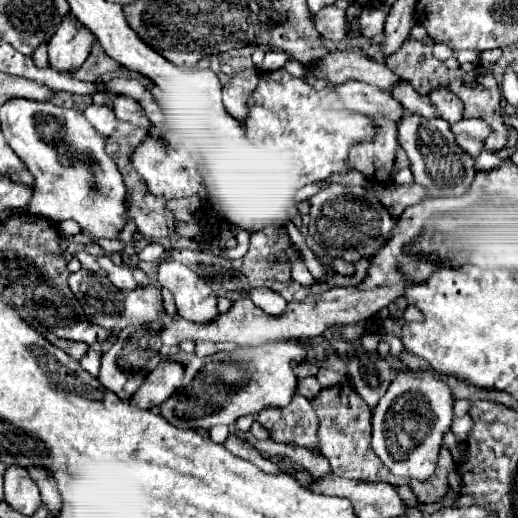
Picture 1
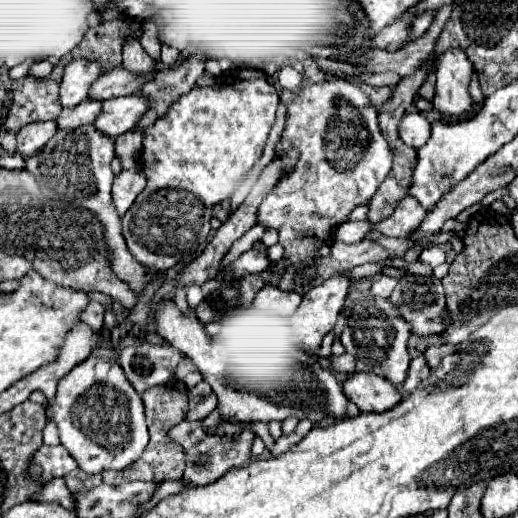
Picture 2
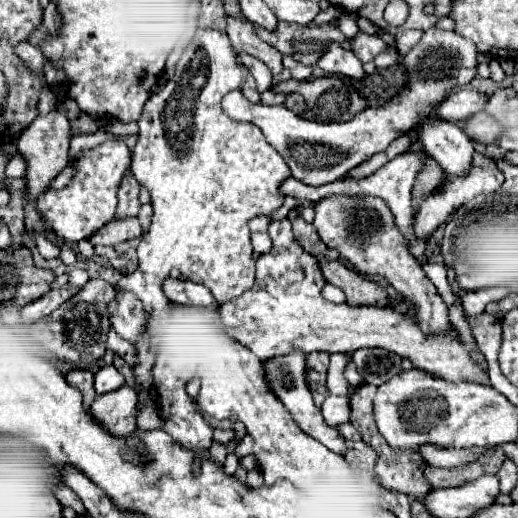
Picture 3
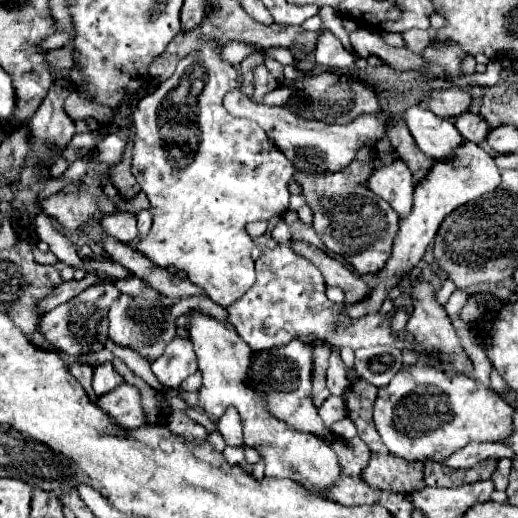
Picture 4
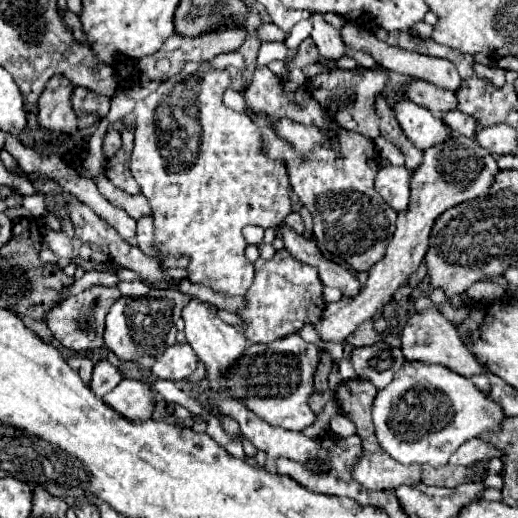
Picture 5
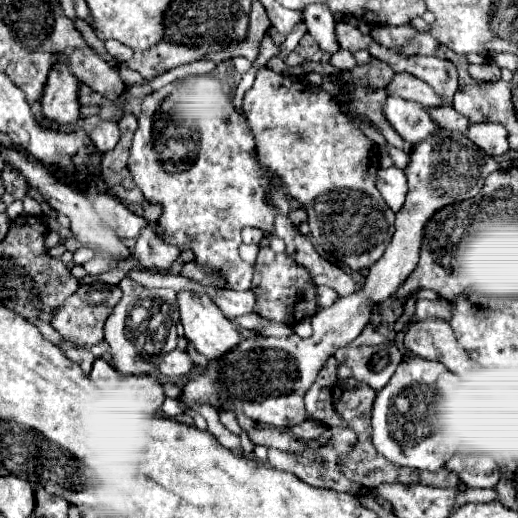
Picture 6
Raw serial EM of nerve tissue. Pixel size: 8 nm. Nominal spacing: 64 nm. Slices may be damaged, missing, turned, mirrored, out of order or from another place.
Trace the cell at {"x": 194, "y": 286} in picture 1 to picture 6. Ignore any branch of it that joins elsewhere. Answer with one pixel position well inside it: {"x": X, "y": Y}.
{"x": 212, "y": 335}

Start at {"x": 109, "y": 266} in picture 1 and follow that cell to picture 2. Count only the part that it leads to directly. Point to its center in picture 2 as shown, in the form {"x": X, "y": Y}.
{"x": 382, "y": 288}

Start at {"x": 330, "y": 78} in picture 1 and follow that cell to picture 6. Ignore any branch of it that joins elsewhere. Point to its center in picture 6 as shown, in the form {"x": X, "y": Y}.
{"x": 404, "y": 86}

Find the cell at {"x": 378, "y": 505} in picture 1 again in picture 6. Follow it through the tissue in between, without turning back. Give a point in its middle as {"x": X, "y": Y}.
{"x": 416, "y": 504}

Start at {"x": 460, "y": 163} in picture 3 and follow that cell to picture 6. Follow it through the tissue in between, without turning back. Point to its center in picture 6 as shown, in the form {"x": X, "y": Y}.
{"x": 409, "y": 119}

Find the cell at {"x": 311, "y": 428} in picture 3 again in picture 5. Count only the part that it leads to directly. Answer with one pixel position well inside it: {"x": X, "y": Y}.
{"x": 275, "y": 380}

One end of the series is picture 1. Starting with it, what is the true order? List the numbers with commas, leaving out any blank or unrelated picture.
1, 2, 6, 5, 4, 3

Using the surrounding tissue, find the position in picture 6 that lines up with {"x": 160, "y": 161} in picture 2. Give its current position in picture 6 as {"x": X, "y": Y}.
{"x": 357, "y": 161}

